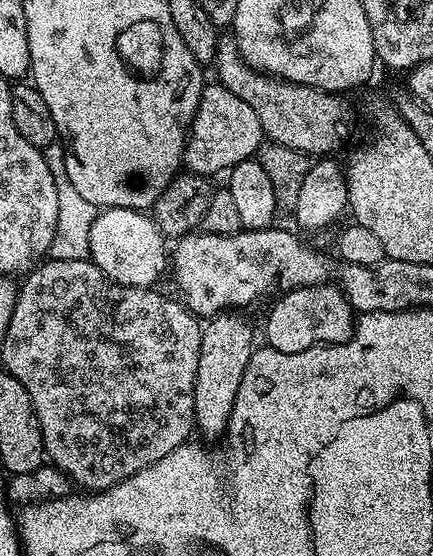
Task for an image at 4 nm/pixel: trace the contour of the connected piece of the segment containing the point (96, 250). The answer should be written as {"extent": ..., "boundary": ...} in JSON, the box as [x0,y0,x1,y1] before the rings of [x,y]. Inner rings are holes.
{"extent":[89,208,167,288],"boundary":[[[106,208],[98,211],[95,222],[91,222],[89,259],[108,280],[132,288],[153,288],[156,285],[156,280],[161,276],[161,271],[164,268],[166,271],[167,268],[167,248],[165,252],[165,244],[167,244],[166,237],[161,235],[152,215],[135,208]]]}

